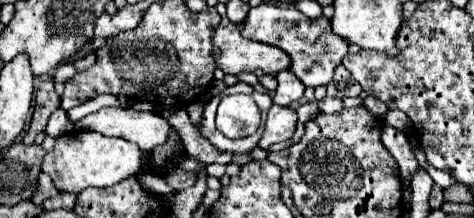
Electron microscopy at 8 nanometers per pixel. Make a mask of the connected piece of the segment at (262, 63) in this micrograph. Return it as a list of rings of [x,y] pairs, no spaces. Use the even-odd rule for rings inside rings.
[[[223,18],[219,28],[215,28],[213,44],[221,52],[215,64],[225,74],[261,72],[275,76],[277,72],[287,70],[289,64],[285,52],[279,52],[279,48],[271,48],[269,44],[259,44],[259,42],[251,42],[249,38],[243,38],[241,26],[229,22],[227,18]]]

